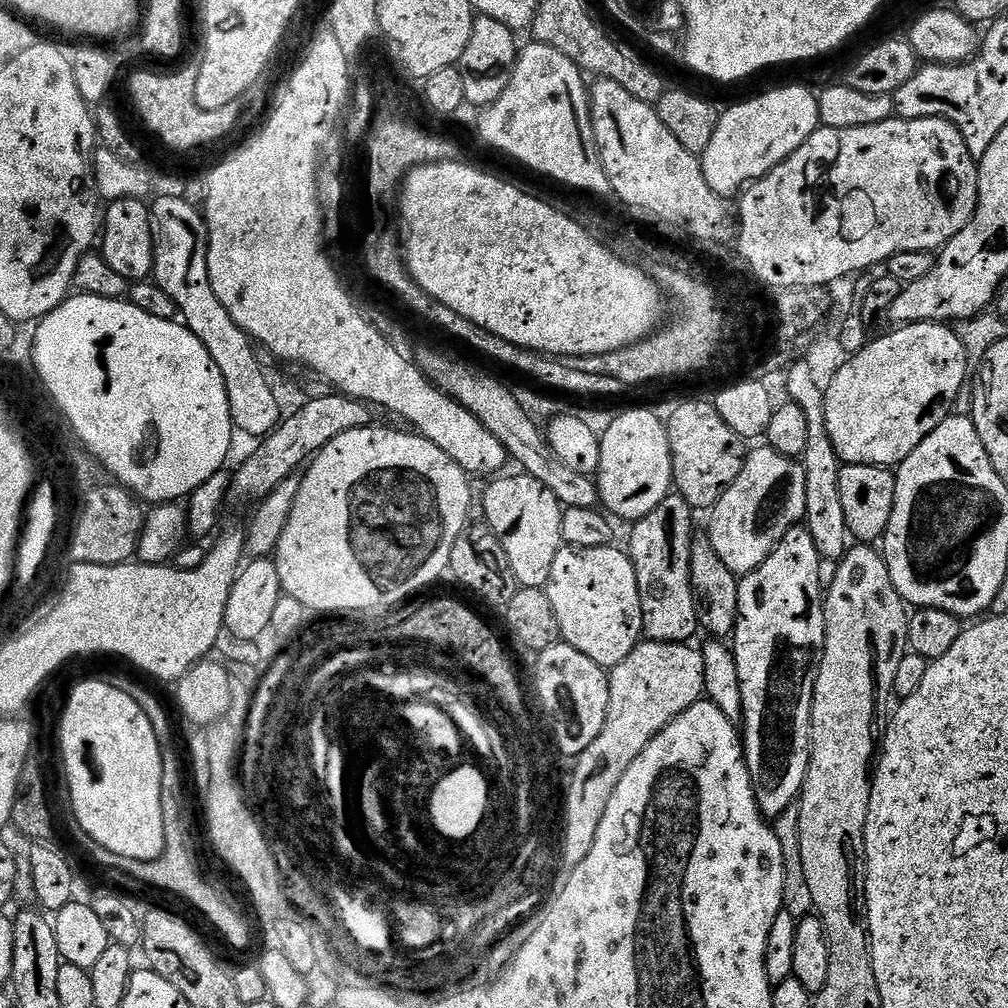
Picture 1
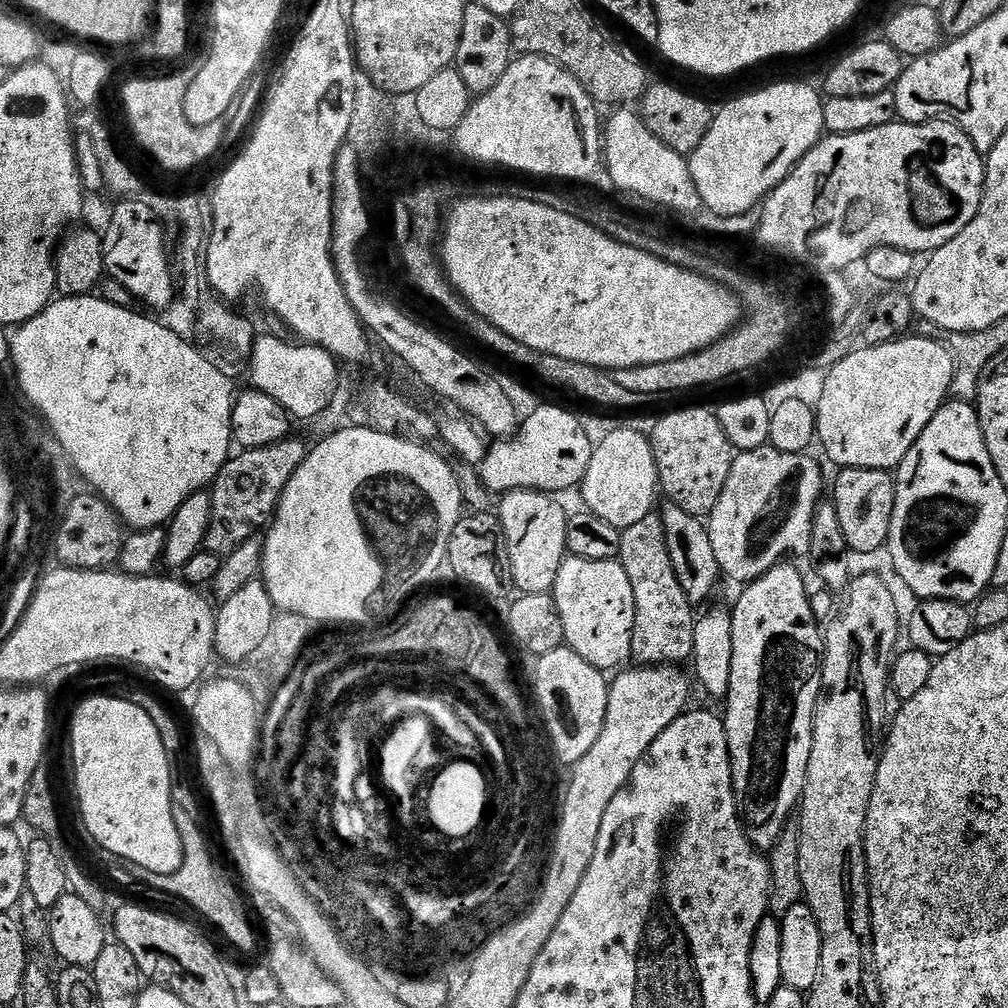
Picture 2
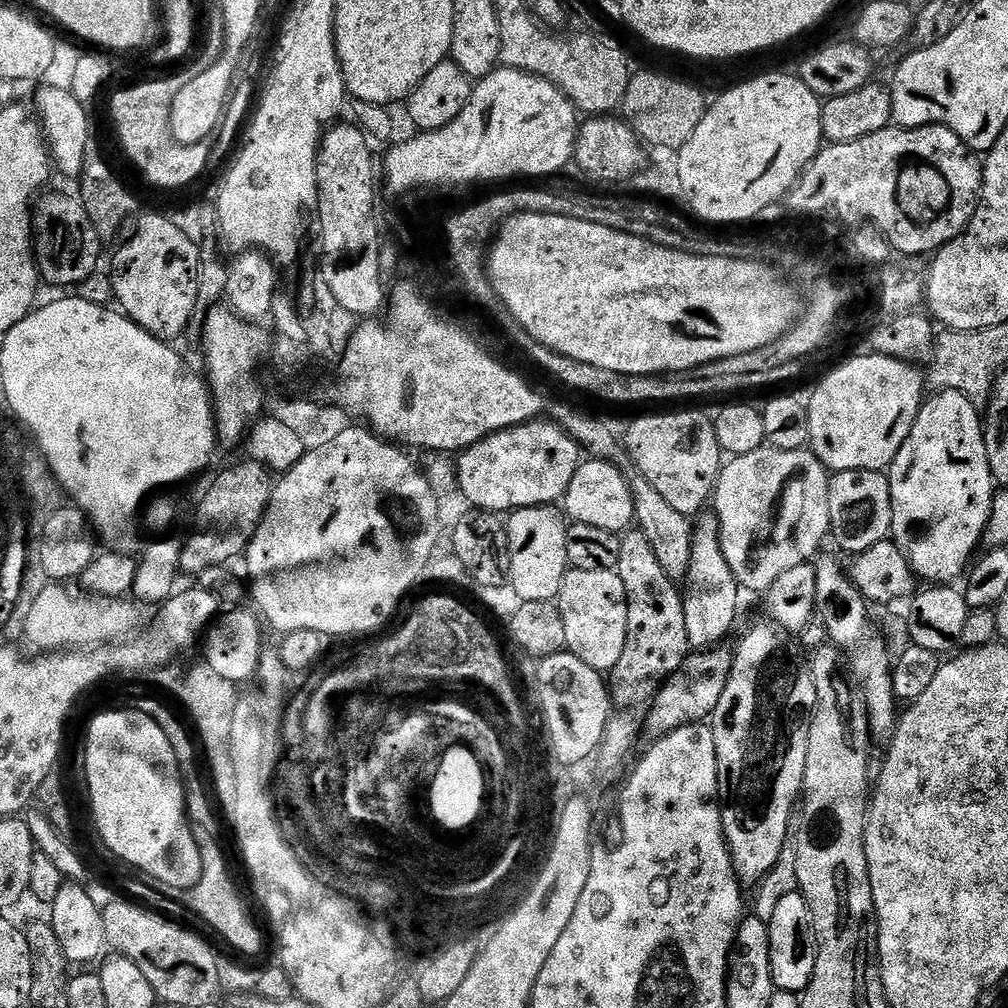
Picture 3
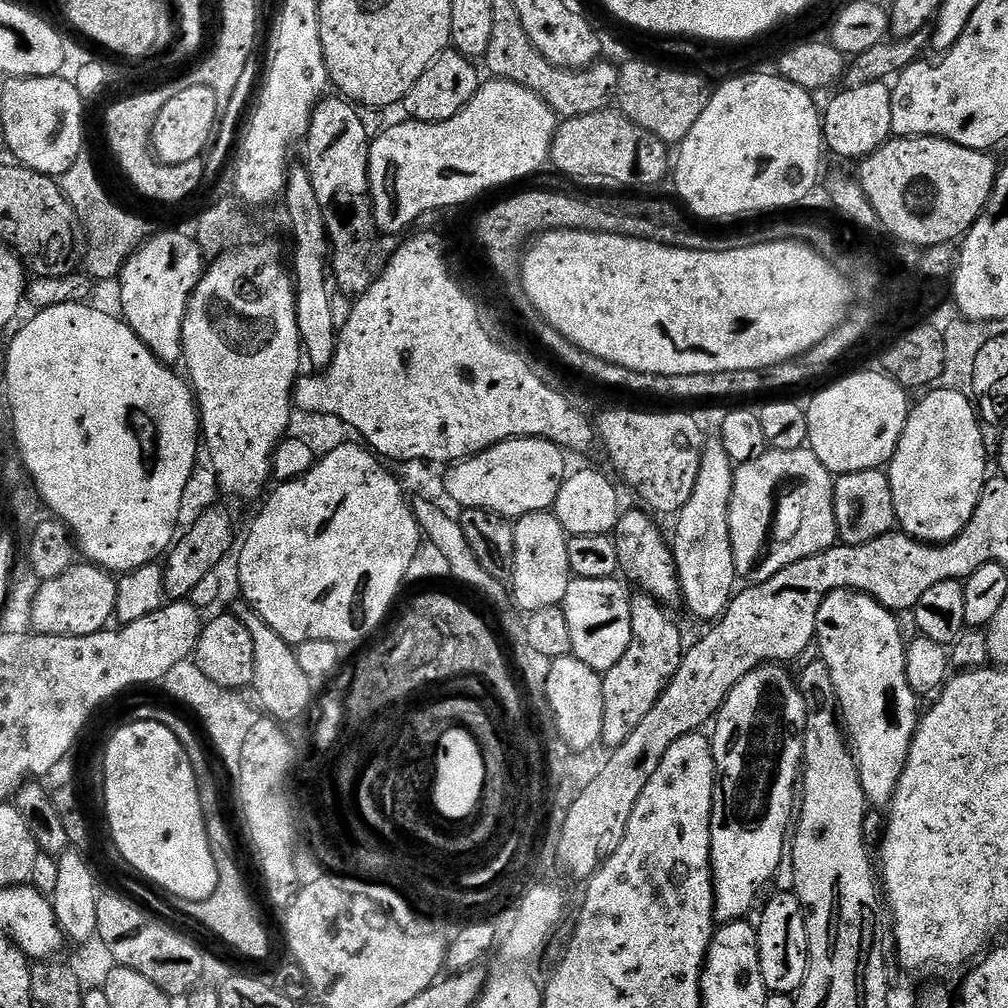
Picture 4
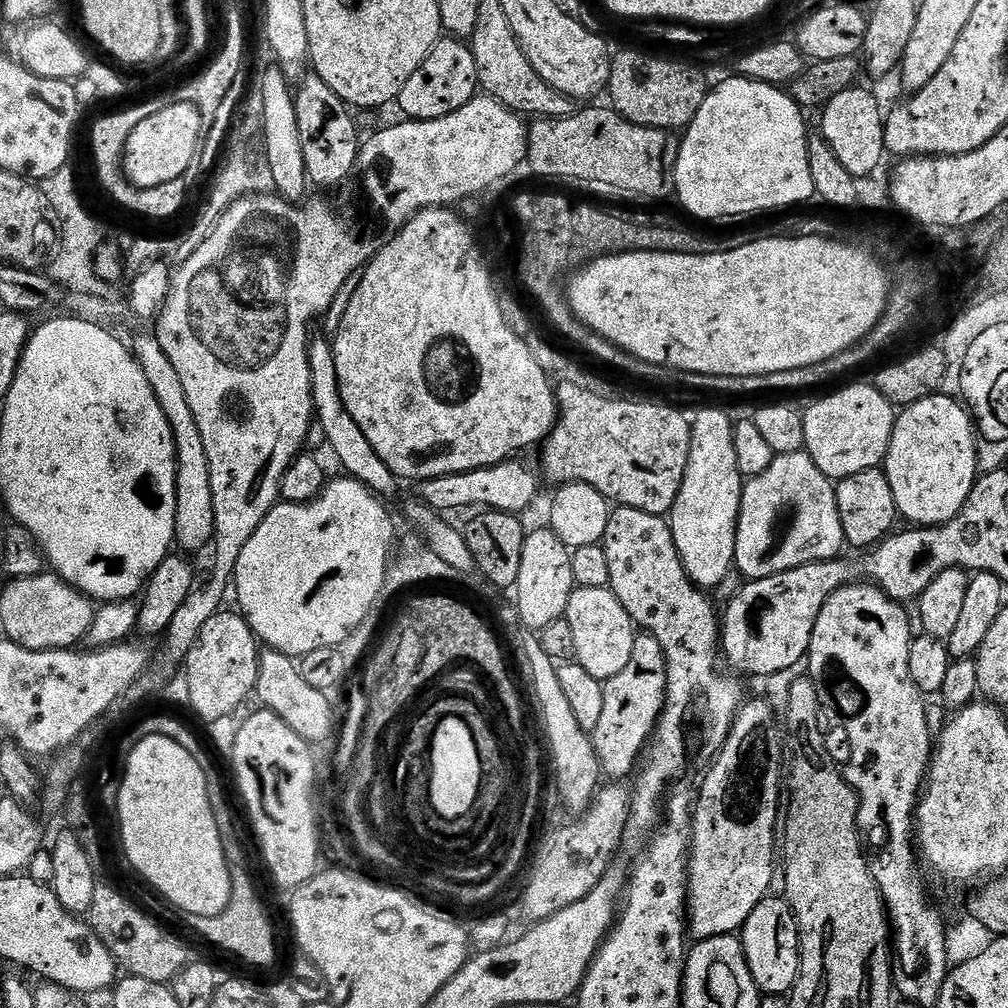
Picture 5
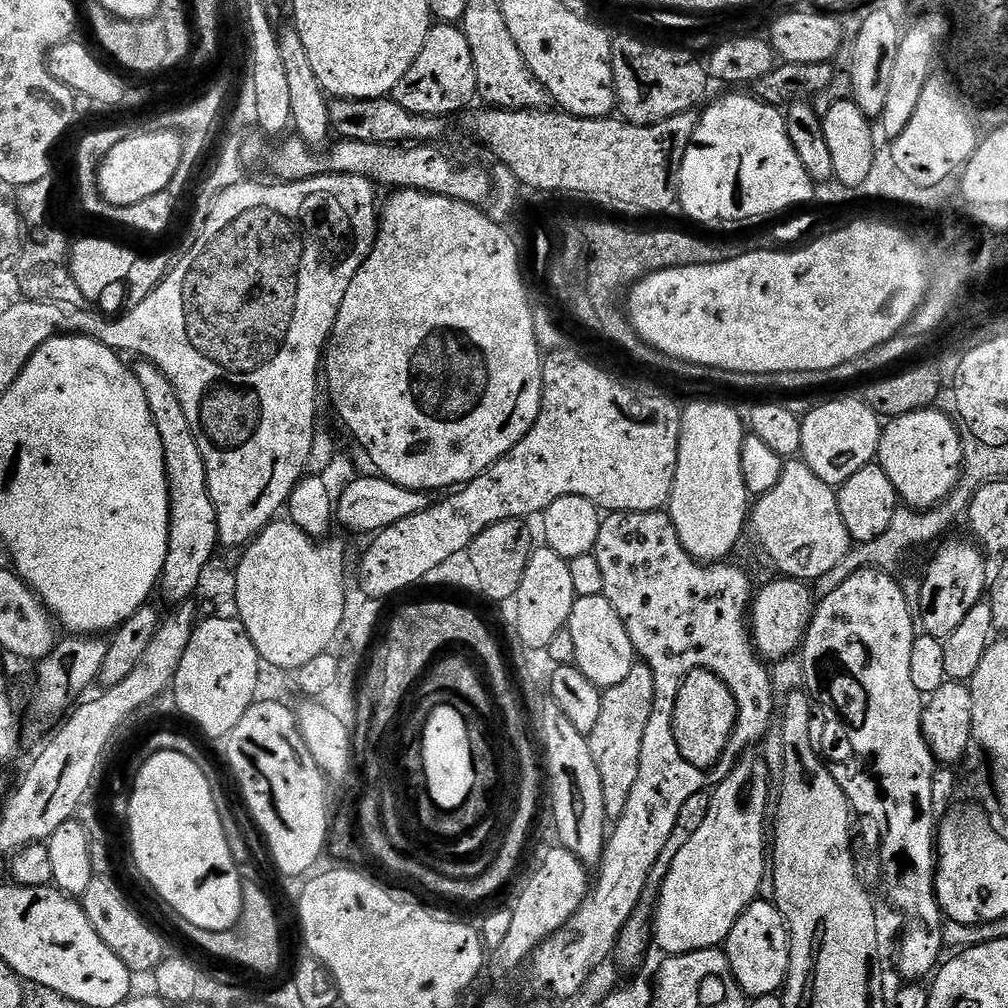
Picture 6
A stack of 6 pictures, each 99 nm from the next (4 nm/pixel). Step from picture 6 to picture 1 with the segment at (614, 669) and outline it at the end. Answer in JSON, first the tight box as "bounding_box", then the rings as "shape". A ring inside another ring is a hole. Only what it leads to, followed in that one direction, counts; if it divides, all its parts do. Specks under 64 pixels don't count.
{"bounding_box":[546,546,644,670],"shape":[[[616,546],[606,548],[595,548],[594,550],[586,550],[582,548],[561,547],[558,558],[554,558],[554,566],[550,566],[550,578],[546,585],[546,591],[550,598],[550,606],[554,606],[554,615],[558,617],[558,626],[563,643],[574,646],[574,650],[582,650],[582,654],[586,654],[586,658],[594,658],[594,662],[598,662],[606,670],[611,670],[614,666],[618,666],[618,662],[622,662],[622,658],[630,655],[630,650],[634,650],[634,646],[638,646],[644,636],[644,627],[642,626],[642,602],[638,594],[638,578],[634,574],[634,566],[632,559],[628,557],[627,551],[616,549]]]}

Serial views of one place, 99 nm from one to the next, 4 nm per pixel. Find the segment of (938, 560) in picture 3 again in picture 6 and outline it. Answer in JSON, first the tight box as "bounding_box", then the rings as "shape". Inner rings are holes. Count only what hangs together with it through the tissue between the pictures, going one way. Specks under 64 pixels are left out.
{"bounding_box":[878,406,963,510],"shape":[[[936,406],[923,408],[914,414],[902,414],[901,416],[891,417],[883,425],[880,433],[878,463],[880,469],[886,474],[886,478],[890,478],[890,482],[894,482],[894,490],[897,497],[907,507],[915,510],[935,507],[936,504],[943,502],[951,494],[961,476],[963,446],[955,421]]]}

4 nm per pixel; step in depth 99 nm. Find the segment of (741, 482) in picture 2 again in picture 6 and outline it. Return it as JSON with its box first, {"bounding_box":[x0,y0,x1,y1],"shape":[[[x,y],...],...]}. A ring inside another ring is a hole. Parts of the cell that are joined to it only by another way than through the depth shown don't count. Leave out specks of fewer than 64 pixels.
{"bounding_box":[750,462,854,582],"shape":[[[803,462],[785,463],[782,478],[778,486],[755,501],[750,512],[750,528],[754,533],[759,551],[768,555],[768,560],[777,568],[779,575],[793,580],[815,582],[829,573],[835,564],[842,562],[854,545],[850,534],[846,530],[846,522],[842,522],[842,514],[838,510],[836,501],[837,489],[833,485],[822,482],[814,470]]]}

